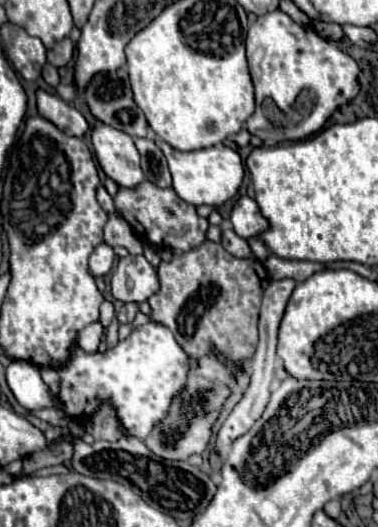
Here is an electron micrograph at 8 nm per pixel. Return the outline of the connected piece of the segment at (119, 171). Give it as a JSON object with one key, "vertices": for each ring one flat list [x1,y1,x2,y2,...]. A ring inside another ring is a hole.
{"vertices":[[99,123,91,129,91,143,101,169,119,187,135,187,145,179,131,135]]}

